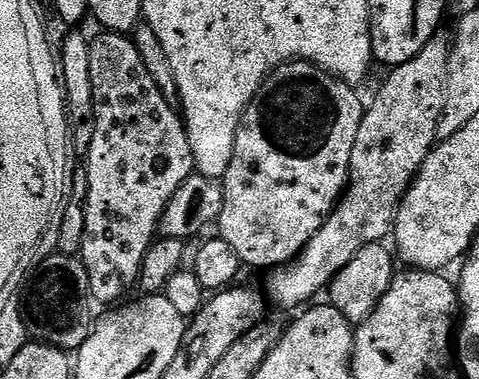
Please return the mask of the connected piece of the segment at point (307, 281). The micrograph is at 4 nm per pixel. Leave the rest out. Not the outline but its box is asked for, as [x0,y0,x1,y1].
[266,34,449,310]

